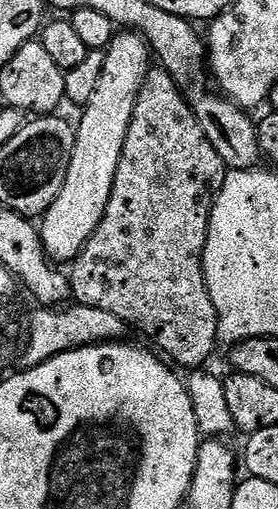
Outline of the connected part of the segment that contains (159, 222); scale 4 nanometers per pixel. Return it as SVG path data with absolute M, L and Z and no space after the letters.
M163 68L149 69L146 80L142 84L142 92L138 92L134 116L130 120L130 128L126 132L126 144L122 148L122 160L118 164L118 176L114 176L114 188L110 192L110 204L106 204L102 224L98 224L98 228L92 233L90 240L80 251L80 255L71 263L70 281L73 299L79 305L102 308L105 312L110 312L121 318L133 331L141 330L142 333L149 334L153 342L151 345L165 359L175 363L177 367L203 367L204 361L215 352L216 342L218 343L220 338L220 325L214 308L214 300L210 300L210 292L206 288L206 280L204 279L204 249L208 239L210 216L216 203L216 193L222 188L225 173L226 167L222 156L218 156L218 152L214 152L214 144L210 144L210 140L206 140L206 132L202 132L202 124L198 124L196 113L192 111L181 83Z

